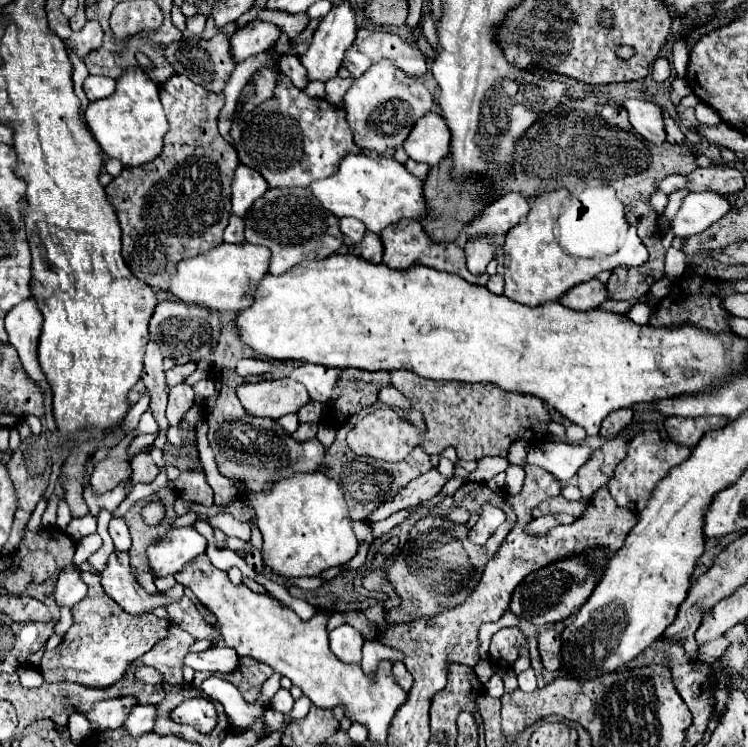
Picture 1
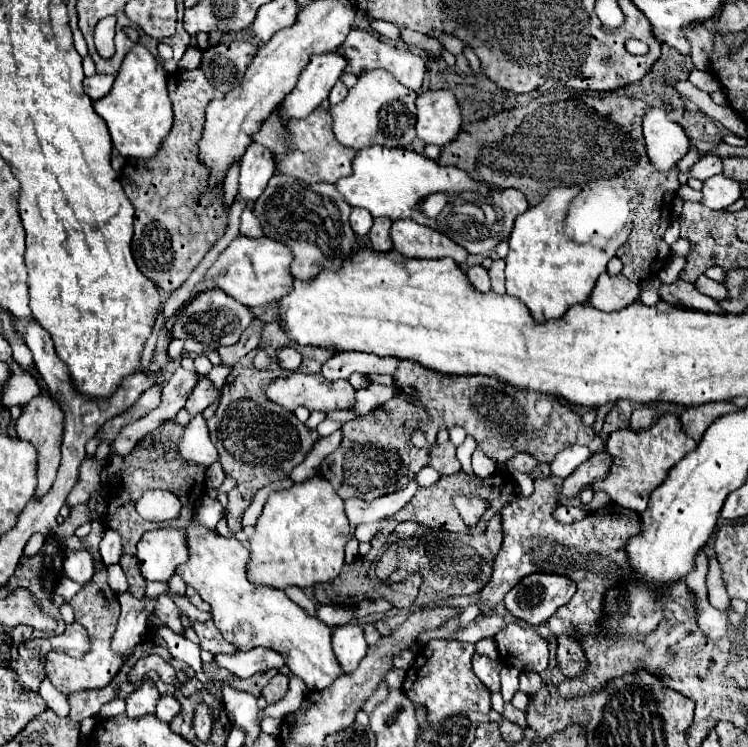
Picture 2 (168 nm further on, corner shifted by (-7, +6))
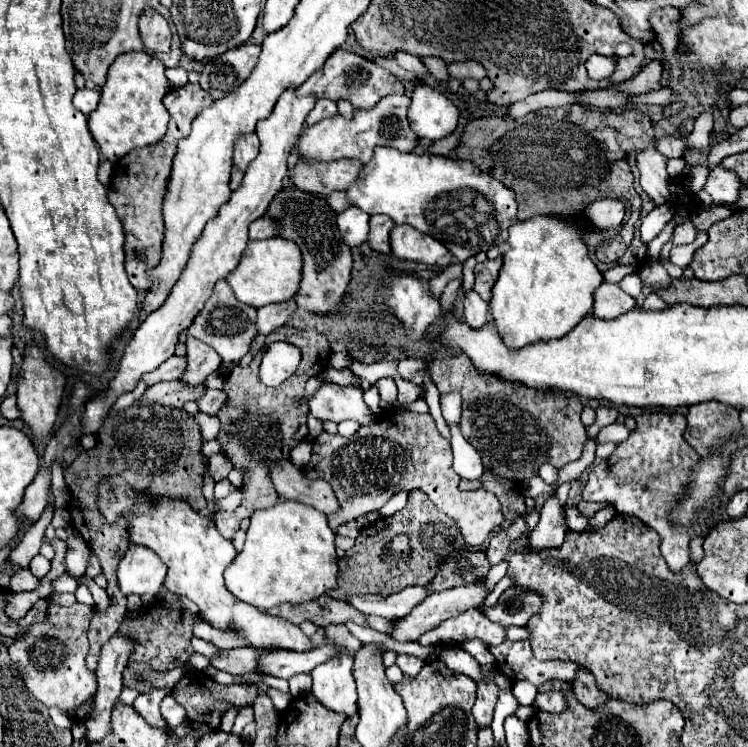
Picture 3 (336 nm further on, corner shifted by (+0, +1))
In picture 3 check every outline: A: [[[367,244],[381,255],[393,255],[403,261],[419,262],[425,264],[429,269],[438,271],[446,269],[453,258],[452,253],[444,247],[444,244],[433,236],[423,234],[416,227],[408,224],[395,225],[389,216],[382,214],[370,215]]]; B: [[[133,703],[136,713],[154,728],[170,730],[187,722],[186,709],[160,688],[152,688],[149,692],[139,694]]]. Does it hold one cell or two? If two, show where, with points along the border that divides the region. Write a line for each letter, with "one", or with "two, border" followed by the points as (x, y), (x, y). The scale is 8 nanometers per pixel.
A: two, border (395, 225), (389, 232), (391, 254)
B: two, border (166, 695), (160, 702), (160, 712), (169, 729)

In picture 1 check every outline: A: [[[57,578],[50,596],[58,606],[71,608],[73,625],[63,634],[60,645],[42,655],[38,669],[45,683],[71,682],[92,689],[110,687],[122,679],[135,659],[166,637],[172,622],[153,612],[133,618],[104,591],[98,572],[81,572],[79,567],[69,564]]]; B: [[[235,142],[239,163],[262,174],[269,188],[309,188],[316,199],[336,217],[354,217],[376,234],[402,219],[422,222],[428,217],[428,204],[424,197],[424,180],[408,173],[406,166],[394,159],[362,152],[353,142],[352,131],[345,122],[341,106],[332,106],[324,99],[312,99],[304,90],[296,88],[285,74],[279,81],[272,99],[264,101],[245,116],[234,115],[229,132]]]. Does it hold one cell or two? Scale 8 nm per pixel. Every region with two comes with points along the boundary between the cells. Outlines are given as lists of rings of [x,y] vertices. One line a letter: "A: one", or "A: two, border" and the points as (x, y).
A: two, border (81, 572), (80, 577), (87, 586), (86, 594), (71, 608)
B: two, border (362, 152), (348, 154), (339, 163), (335, 172), (330, 176), (319, 178), (309, 187)

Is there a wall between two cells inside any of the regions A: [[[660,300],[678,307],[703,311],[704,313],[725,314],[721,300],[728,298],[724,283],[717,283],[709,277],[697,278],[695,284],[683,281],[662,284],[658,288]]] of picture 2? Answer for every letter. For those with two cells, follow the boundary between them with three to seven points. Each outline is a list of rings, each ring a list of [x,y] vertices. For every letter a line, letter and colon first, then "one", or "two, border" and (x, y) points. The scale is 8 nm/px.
A: two, border (694, 284), (701, 292), (720, 301)

